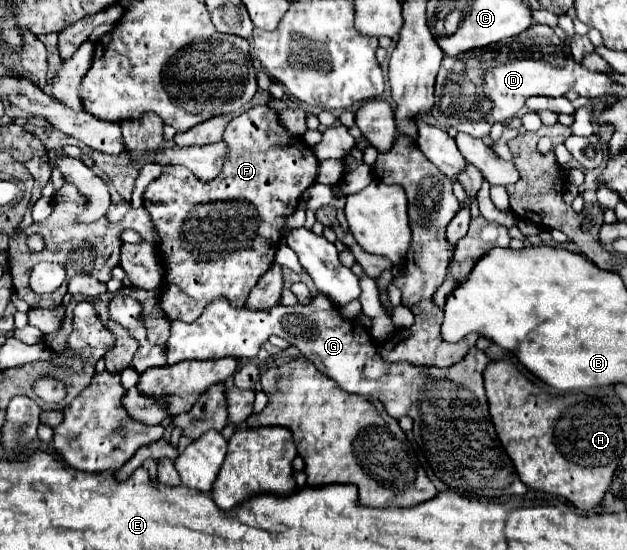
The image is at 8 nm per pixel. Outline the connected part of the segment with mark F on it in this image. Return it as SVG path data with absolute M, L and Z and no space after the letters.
M252 107L240 117L234 117L224 131L223 141L228 146L228 159L214 181L200 183L188 169L166 165L160 177L144 191L144 207L158 229L158 255L166 265L166 287L160 297L160 309L170 321L196 321L204 307L216 297L228 297L232 307L244 307L250 289L274 263L280 245L280 229L286 217L294 213L302 193L314 185L318 175L318 159L312 149L302 137L294 139L294 135L278 123L278 113L274 109Z

